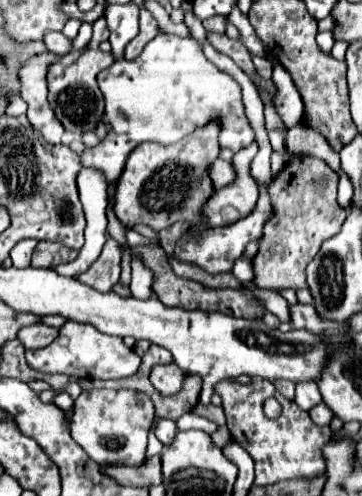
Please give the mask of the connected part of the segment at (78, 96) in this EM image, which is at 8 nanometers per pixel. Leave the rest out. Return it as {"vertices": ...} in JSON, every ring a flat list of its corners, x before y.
{"vertices":[[99,18,97,22,93,22,93,38,91,38,89,46,83,52,71,52,69,56,59,58,59,62,55,62,49,70,49,78,47,78,49,104,51,104,53,112,57,114,57,118,61,120,61,124,65,126,65,130,69,130,77,136,85,134,85,132,95,132,95,128,101,122,103,112,105,112,105,98,103,98,95,78,101,70,109,68,115,62,115,58,113,58,113,54,105,54,99,50,99,44,103,40,107,40,107,24,105,24,105,18]]}

